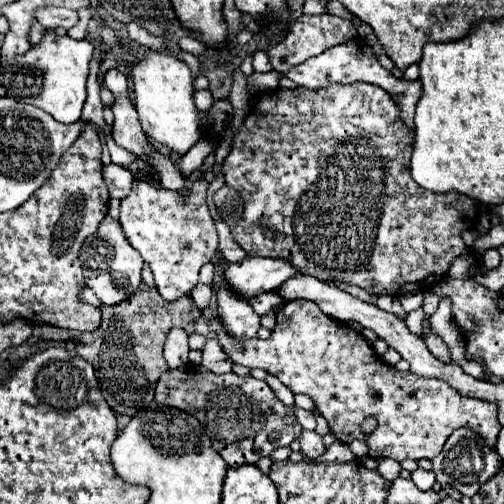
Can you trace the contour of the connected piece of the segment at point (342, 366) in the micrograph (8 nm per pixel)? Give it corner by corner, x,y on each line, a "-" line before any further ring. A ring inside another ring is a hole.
312,301
286,303
278,311
276,327
266,341
252,339
240,345
226,335
218,321
212,325
212,329
234,363
246,365
250,369
266,369
268,373
276,375
292,393
308,395
314,401
318,413
328,421
330,431
338,441
346,443
360,439
368,445
368,455
374,459
434,459
442,451
448,435
460,427
474,429
489,447
496,445
502,427
498,422
496,404
491,403
491,415
482,417
486,415
482,401
462,397
444,381
416,377
410,371
396,371
394,367
386,365
380,355
376,355
376,351
358,331
346,323
332,321
332,317
316,309
-
368,417
374,417
378,423
372,433
362,431
362,423

